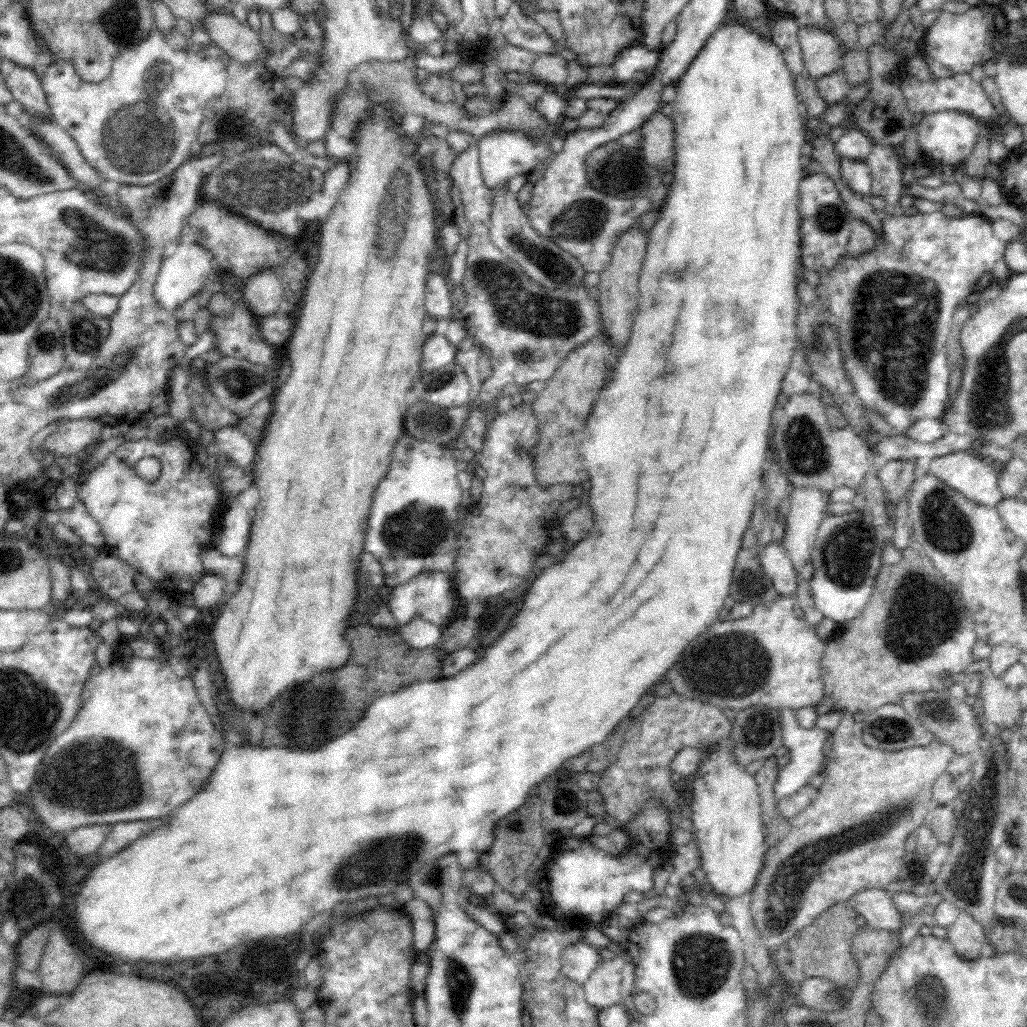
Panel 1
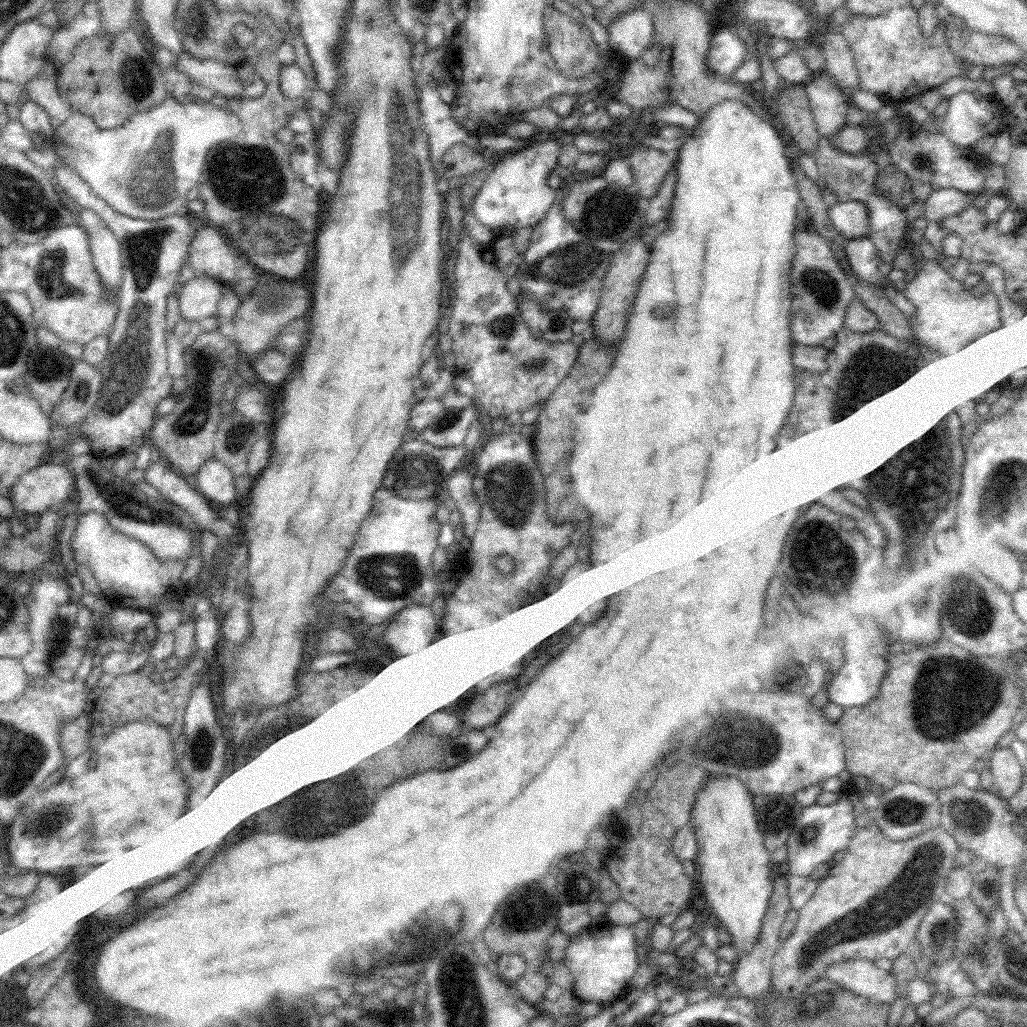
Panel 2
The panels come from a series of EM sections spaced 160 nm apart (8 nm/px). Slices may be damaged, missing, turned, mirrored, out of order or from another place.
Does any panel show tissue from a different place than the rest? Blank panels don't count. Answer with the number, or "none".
none

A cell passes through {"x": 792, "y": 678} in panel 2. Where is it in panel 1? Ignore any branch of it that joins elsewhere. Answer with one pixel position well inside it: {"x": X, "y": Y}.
{"x": 749, "y": 584}

